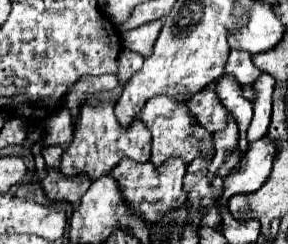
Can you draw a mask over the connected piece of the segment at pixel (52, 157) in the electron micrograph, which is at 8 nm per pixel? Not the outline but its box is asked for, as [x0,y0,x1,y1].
[43,145,63,169]

